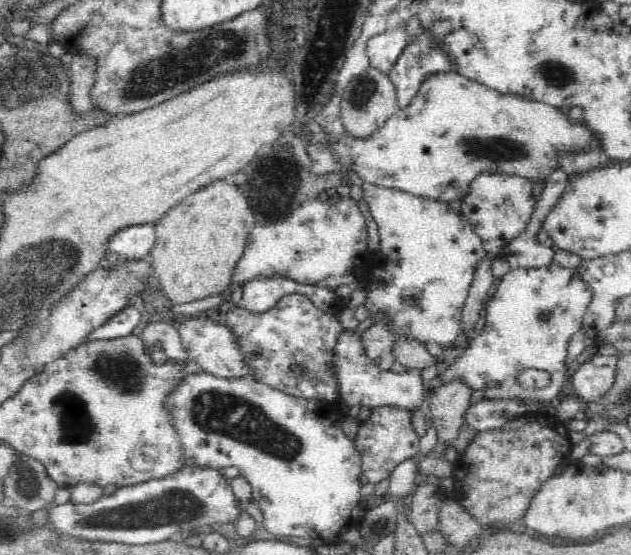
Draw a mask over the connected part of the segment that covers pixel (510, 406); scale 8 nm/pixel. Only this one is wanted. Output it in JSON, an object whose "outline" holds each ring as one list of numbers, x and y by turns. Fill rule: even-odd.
{"outline":[[480,398,472,403,465,414,465,424,478,432,498,428,526,412,527,400,520,398,488,399]]}

